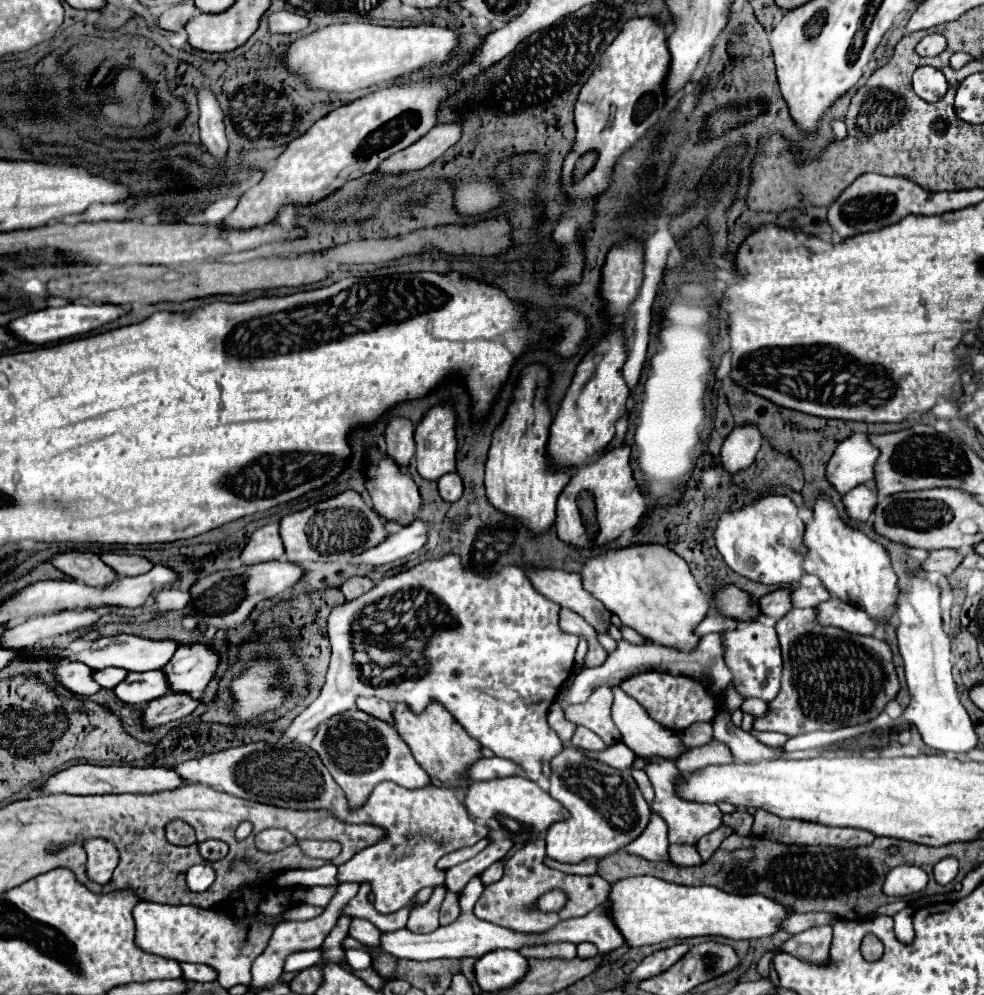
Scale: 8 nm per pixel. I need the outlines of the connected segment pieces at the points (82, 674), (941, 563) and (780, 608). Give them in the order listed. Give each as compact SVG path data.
M61 662L55 668L55 674L65 688L69 688L71 692L75 692L79 696L91 696L101 688L93 680L93 668L89 668L87 664L81 664L81 662Z
M933 550L929 558L921 564L921 568L925 572L939 570L945 576L949 576L961 564L961 560L963 560L963 554L959 550Z
M777 590L771 592L767 596L763 596L759 600L759 608L763 616L771 616L771 618L781 618L791 610L791 602L789 602L789 590Z

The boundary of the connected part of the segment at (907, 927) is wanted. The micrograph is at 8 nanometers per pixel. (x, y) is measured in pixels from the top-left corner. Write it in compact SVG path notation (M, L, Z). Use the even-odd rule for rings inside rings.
M905 908L895 914L895 934L901 942L911 942L913 940L913 926L911 926L911 916L913 910Z

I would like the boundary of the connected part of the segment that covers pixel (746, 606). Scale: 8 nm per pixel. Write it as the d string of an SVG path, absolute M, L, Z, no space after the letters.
M725 586L719 594L717 600L713 602L713 610L719 610L725 616L733 616L741 622L751 622L757 620L757 612L751 610L749 598L745 592L741 592L735 586Z

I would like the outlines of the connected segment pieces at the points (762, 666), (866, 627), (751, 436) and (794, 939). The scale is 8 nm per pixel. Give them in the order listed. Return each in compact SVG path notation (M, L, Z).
M761 622L741 624L737 630L725 632L723 650L725 650L725 664L733 672L733 688L743 700L761 698L765 702L771 702L777 696L777 692L781 690L783 660L775 628L765 626Z
M831 598L825 604L819 604L815 610L817 610L819 624L835 626L849 634L869 636L877 628L877 624L869 616L865 616L865 612L861 608L857 608L849 602L841 602L837 598Z
M737 426L721 446L721 468L735 476L747 470L761 448L761 434L755 426Z
M817 926L801 934L791 936L781 950L799 958L807 964L825 966L829 964L829 944L831 944L831 926Z

